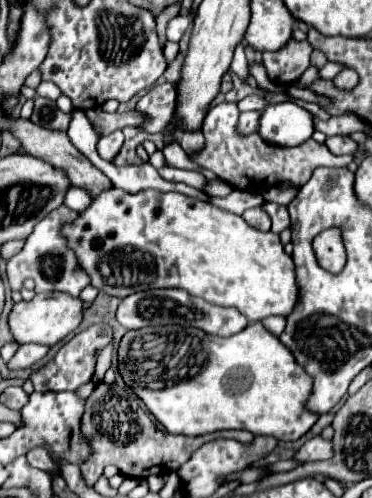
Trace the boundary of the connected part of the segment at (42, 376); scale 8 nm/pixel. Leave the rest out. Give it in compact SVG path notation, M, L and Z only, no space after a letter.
M92 324L84 332L76 334L72 340L68 340L56 352L56 356L48 364L44 364L42 368L38 368L30 374L34 390L38 390L38 392L62 392L62 390L78 390L82 384L88 384L94 376L98 354L110 342L112 342L112 328L108 324Z

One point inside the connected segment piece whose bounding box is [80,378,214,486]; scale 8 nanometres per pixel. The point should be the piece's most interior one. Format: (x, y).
(121, 431)

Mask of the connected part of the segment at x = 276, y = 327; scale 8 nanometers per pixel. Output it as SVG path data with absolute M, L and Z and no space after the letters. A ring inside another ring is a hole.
M270 316L270 318L266 318L266 320L262 320L262 326L268 330L268 332L272 332L274 336L278 336L282 330L284 330L284 322L286 318L284 316L280 316L280 318L276 318L276 316Z

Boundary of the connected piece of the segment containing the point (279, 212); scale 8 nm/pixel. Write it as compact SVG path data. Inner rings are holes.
M266 202L266 204L264 204L264 210L268 212L268 216L270 216L270 220L272 220L272 230L274 230L276 234L280 234L282 230L290 228L290 214L288 214L288 208L286 208L286 206Z

